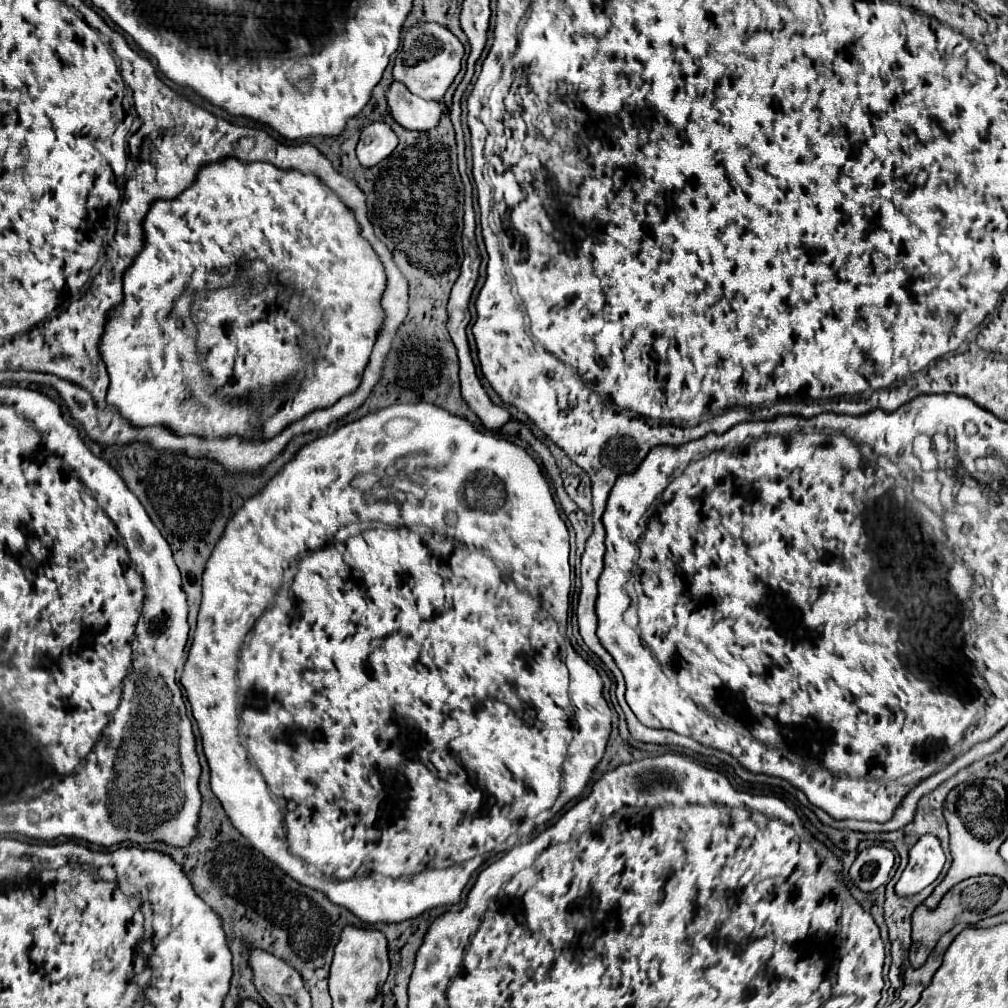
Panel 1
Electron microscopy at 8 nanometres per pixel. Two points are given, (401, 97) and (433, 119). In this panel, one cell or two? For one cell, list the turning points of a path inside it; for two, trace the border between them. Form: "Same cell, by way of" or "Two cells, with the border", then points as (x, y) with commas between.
Same cell, by way of (413, 112)

